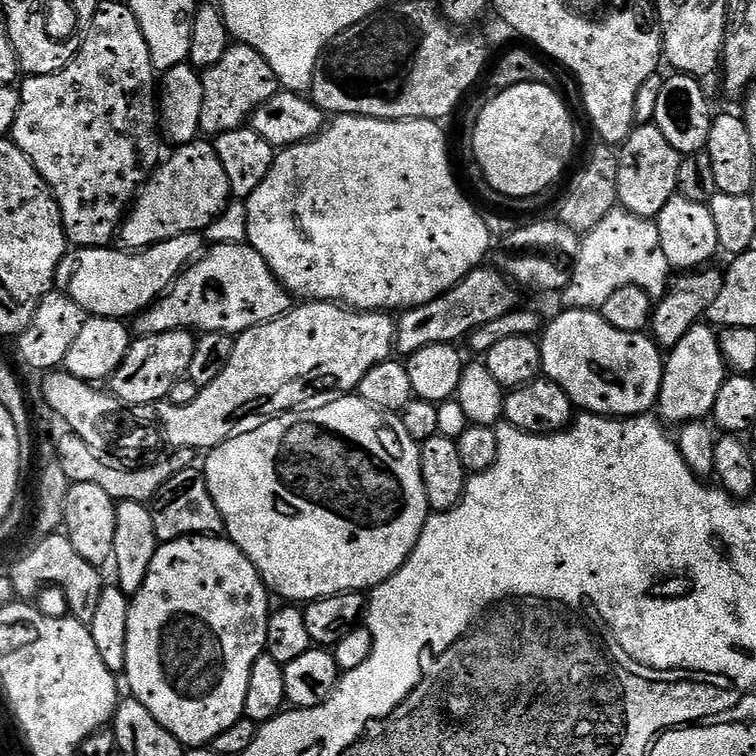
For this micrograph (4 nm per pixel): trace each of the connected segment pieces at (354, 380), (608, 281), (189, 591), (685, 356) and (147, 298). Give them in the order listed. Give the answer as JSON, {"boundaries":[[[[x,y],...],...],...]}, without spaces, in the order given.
{"boundaries":[[[[304,302],[301,308],[293,307],[282,316],[276,317],[268,324],[263,324],[257,328],[251,328],[240,333],[235,337],[236,345],[234,346],[234,354],[230,354],[230,366],[226,366],[226,370],[222,370],[222,374],[218,374],[218,378],[214,378],[214,382],[210,382],[210,386],[201,388],[198,398],[194,398],[194,402],[190,402],[190,406],[174,406],[167,402],[160,402],[160,416],[164,416],[164,425],[166,426],[166,434],[164,440],[172,443],[173,449],[178,448],[195,448],[197,450],[211,450],[216,448],[222,442],[226,442],[231,436],[241,436],[246,434],[254,427],[254,422],[263,421],[265,418],[280,415],[281,412],[291,412],[299,409],[301,406],[309,403],[308,395],[311,392],[320,392],[325,388],[326,391],[336,394],[352,394],[359,389],[362,378],[366,378],[366,374],[370,374],[370,370],[374,370],[374,366],[378,366],[382,362],[393,359],[394,349],[396,346],[396,334],[398,324],[395,319],[391,320],[389,313],[384,310],[353,310],[347,306],[341,306],[336,302]]],[[[614,210],[594,226],[594,230],[583,233],[574,259],[570,265],[570,275],[567,284],[563,285],[565,309],[587,308],[589,310],[603,309],[606,298],[620,290],[622,286],[638,286],[646,290],[646,294],[653,298],[664,295],[670,283],[670,269],[666,262],[666,254],[662,251],[662,242],[658,238],[658,226],[655,220],[638,218],[634,214],[623,210]]],[[[183,536],[177,540],[161,543],[154,554],[154,562],[150,562],[150,570],[146,574],[146,582],[137,590],[130,600],[130,618],[126,622],[126,666],[122,673],[123,679],[128,679],[131,699],[142,702],[150,714],[154,714],[156,721],[162,725],[174,738],[185,746],[191,744],[211,745],[222,730],[230,730],[234,722],[244,716],[246,706],[246,686],[250,686],[250,670],[254,670],[254,662],[266,652],[266,630],[270,615],[270,593],[262,582],[258,570],[242,554],[242,550],[231,540],[220,536]]],[[[708,322],[690,326],[690,330],[682,334],[682,342],[667,353],[658,401],[659,415],[673,426],[711,417],[714,398],[718,398],[718,390],[722,390],[725,379],[726,365],[717,329]]],[[[187,232],[161,244],[132,251],[120,246],[73,247],[58,266],[55,287],[83,308],[88,316],[109,316],[115,320],[132,318],[155,304],[181,272],[205,251],[204,238],[201,233]]]]}

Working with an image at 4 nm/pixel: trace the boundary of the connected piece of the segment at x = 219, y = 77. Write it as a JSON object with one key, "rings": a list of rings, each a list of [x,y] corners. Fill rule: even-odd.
{"rings":[[[239,42],[229,43],[226,54],[214,66],[203,69],[200,81],[202,82],[202,118],[200,119],[200,132],[205,137],[215,138],[226,134],[230,130],[238,130],[245,127],[251,121],[254,110],[262,106],[262,102],[268,102],[274,98],[276,92],[281,91],[280,79],[270,70],[270,62],[254,50],[254,46],[246,46]]]}

